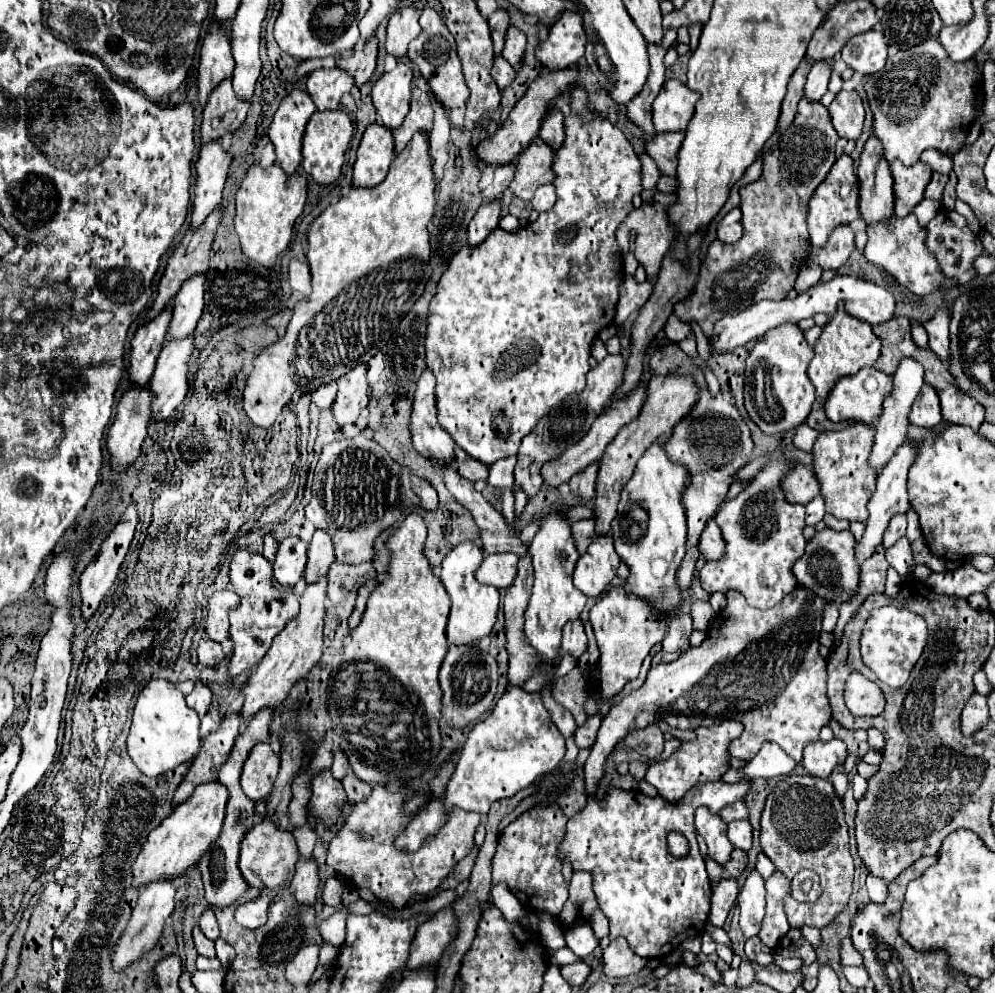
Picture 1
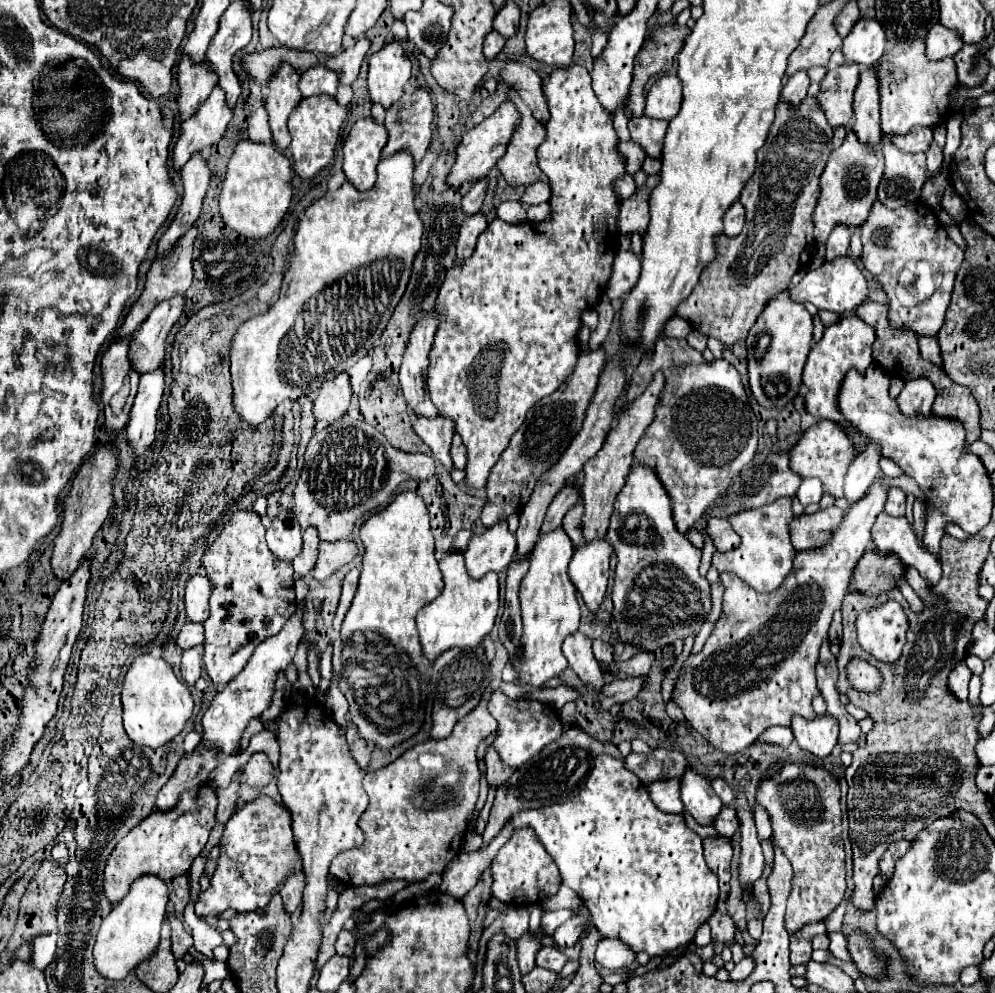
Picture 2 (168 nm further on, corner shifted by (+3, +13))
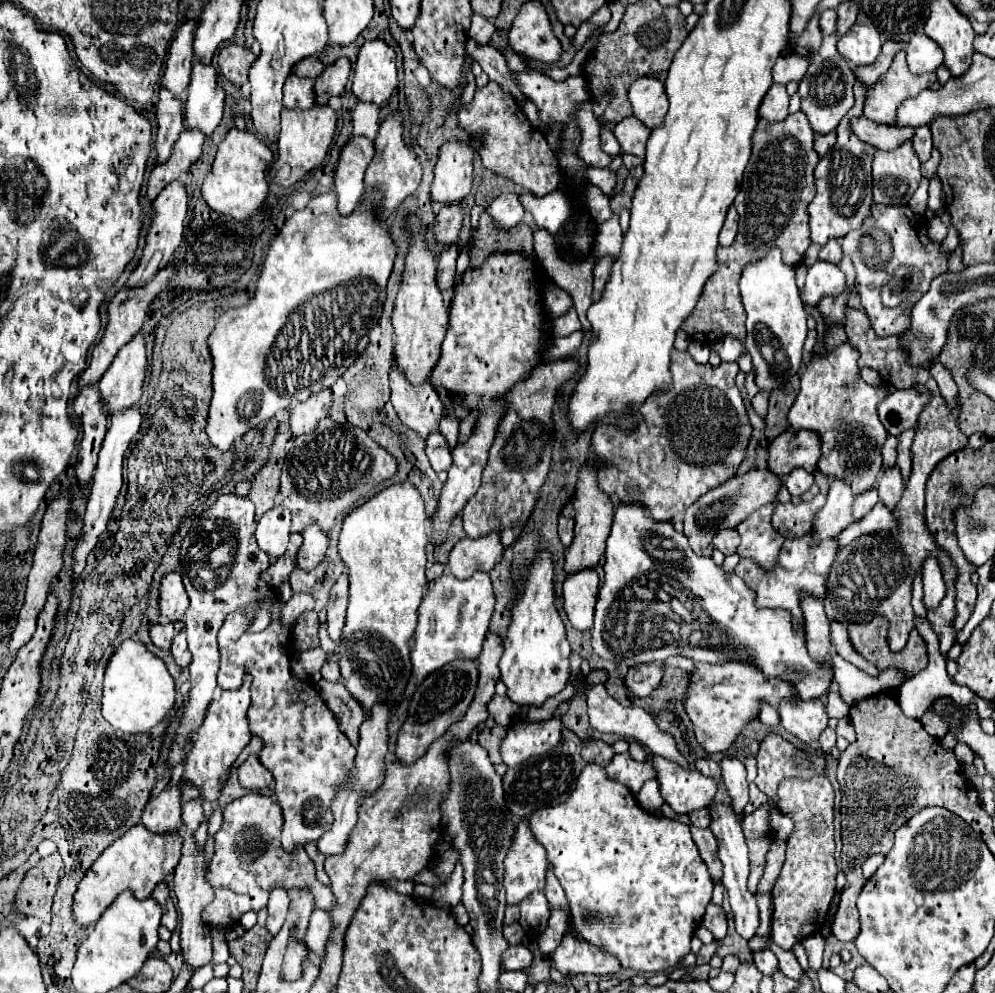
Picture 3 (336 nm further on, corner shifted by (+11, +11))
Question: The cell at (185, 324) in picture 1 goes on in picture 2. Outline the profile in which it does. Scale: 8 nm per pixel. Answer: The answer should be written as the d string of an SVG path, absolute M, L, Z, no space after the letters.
M174 294L172 298L158 302L150 316L144 320L144 324L132 334L130 362L138 368L140 374L154 370L162 364L166 354L168 332L182 318L184 302L184 294Z

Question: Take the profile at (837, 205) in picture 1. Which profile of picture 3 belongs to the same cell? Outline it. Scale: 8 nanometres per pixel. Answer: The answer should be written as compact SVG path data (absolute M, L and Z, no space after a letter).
M856 81L854 85L855 104L852 106L852 110L844 116L844 122L836 128L838 142L824 158L820 158L820 162L816 166L818 192L808 206L808 214L810 214L812 242L822 244L822 246L832 238L836 238L836 240L844 238L850 230L860 228L864 224L864 220L872 214L870 208L872 208L874 200L872 200L872 174L870 174L870 170L872 170L872 156L878 148L856 138L846 126L848 120L863 114L866 93L866 88Z

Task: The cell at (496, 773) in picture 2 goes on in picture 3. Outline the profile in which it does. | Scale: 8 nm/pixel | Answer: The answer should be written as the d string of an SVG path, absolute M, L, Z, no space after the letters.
M496 724L496 726L492 726L492 728L484 726L484 728L478 732L478 742L480 742L484 748L490 750L490 758L492 758L494 764L500 764L500 762L502 762L502 758L500 758L500 742L502 742L504 736L506 736L506 728L500 726L500 724Z

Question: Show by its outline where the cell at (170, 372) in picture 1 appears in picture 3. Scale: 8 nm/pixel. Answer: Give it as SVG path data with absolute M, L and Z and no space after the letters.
M132 408L132 410L126 410L122 414L114 414L110 418L110 428L108 428L108 434L102 442L102 450L98 454L98 466L96 466L96 472L94 472L94 482L92 482L92 488L90 488L90 496L88 496L88 502L86 502L86 512L84 512L84 520L82 520L82 536L80 540L76 542L76 548L72 552L72 558L74 558L74 568L72 568L72 584L78 582L84 566L86 566L86 556L94 550L94 546L98 544L98 536L106 530L108 522L110 522L110 516L112 516L112 510L116 506L116 498L118 498L118 492L122 488L122 462L124 462L124 456L130 448L130 442L132 438L138 434L140 430L140 424L142 424L142 414L138 408Z

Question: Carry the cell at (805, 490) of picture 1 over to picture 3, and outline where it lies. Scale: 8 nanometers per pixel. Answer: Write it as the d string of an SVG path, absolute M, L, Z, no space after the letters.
M768 468L748 470L734 474L728 482L720 484L716 490L708 490L708 494L702 494L684 516L684 534L692 546L692 550L700 556L712 556L712 536L722 528L735 528L740 522L744 522L754 510L758 510L764 504L770 504L776 500L780 488L780 478L772 474Z

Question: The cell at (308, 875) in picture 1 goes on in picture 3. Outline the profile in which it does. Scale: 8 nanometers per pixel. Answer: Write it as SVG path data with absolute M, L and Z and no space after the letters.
M280 888L272 890L270 902L268 902L268 924L266 924L266 928L272 936L276 936L280 932L280 928L284 926L288 904L290 904L290 896L286 890L280 890Z

